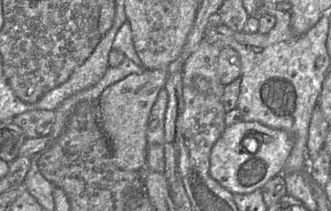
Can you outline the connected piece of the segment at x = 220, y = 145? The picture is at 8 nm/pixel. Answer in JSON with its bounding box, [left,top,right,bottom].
[209,121,293,194]

